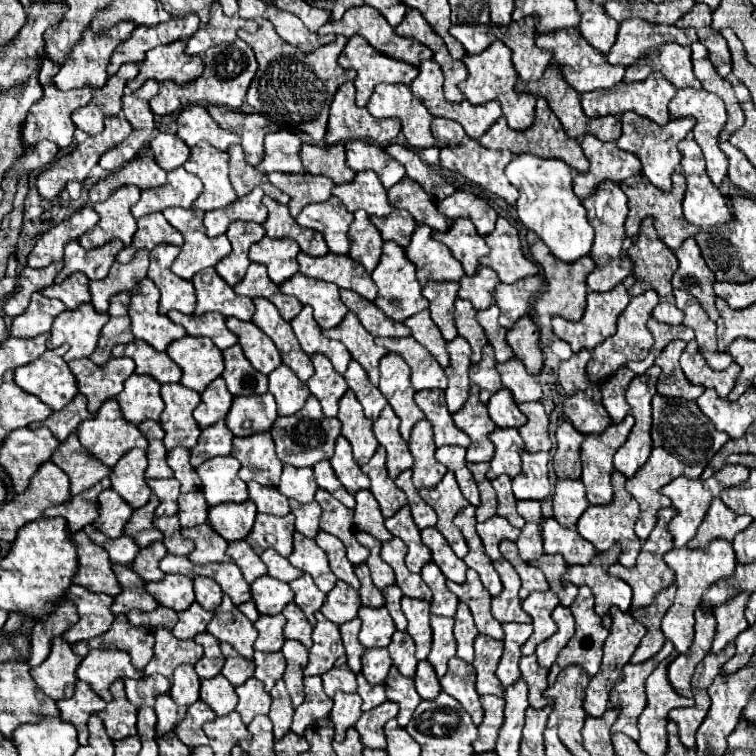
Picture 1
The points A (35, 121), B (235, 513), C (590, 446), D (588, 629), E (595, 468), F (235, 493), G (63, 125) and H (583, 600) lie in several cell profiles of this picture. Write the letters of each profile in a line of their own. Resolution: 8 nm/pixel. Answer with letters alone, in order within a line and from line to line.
A G
B
C E
D H
F

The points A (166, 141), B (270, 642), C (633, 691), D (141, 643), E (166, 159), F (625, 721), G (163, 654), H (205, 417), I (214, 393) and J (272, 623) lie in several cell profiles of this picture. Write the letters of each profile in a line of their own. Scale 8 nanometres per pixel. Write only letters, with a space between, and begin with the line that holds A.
A E
B J
C F
D
G
H I

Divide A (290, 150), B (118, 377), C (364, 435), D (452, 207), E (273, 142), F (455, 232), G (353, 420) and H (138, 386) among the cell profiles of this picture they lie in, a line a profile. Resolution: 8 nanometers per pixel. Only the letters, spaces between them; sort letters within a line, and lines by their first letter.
A E
B
C G
D
F
H

